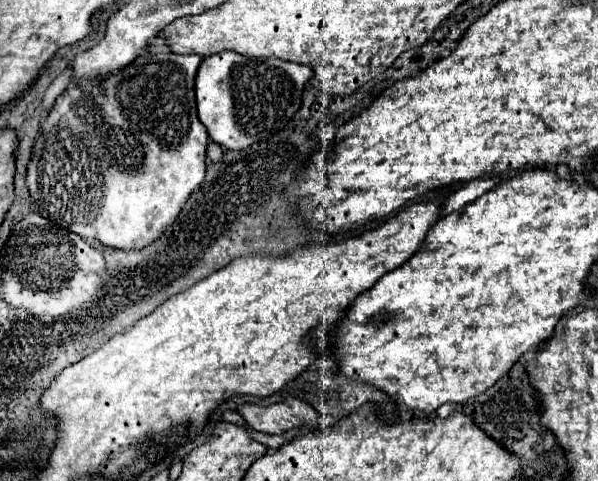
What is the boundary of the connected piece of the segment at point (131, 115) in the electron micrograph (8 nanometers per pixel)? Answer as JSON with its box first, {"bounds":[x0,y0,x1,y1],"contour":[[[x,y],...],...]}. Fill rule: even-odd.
{"bounds":[26,53,208,249],"contour":[[[140,53],[128,67],[122,67],[120,71],[114,71],[104,79],[104,93],[100,95],[88,95],[88,91],[80,91],[74,83],[68,85],[68,89],[56,99],[52,111],[42,121],[40,133],[32,147],[32,159],[28,163],[26,171],[26,185],[32,197],[32,203],[40,215],[54,221],[56,225],[84,237],[84,239],[96,239],[106,247],[116,249],[142,249],[150,245],[154,239],[162,235],[162,231],[178,217],[180,209],[184,207],[186,199],[192,195],[192,191],[202,183],[204,179],[204,159],[206,159],[206,143],[208,133],[206,127],[200,123],[196,115],[196,99],[194,99],[194,79],[196,71],[202,63],[200,55],[176,55],[176,53]]]}

